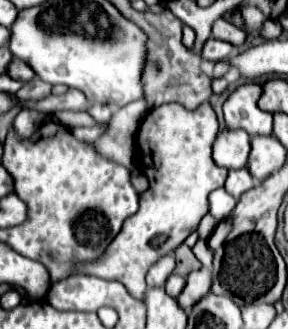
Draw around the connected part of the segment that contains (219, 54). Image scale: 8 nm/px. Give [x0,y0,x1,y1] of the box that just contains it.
[202,38,234,62]

